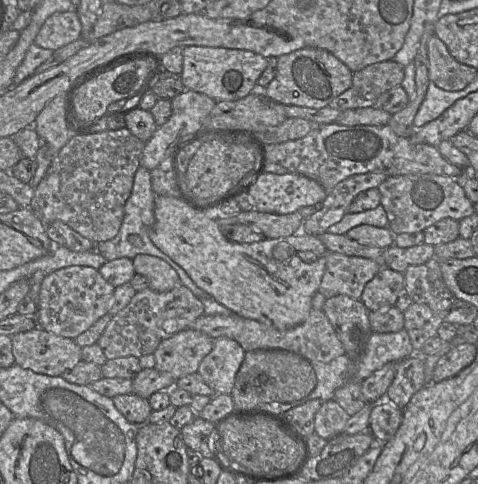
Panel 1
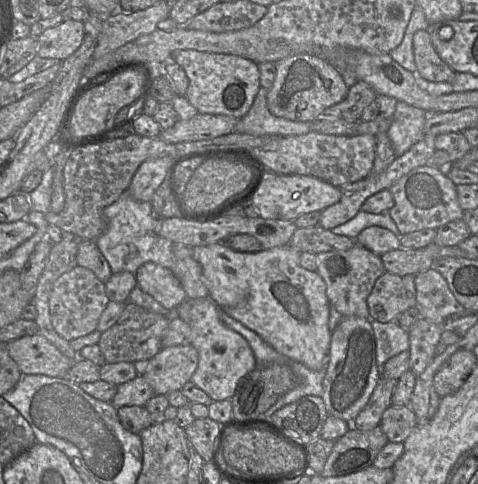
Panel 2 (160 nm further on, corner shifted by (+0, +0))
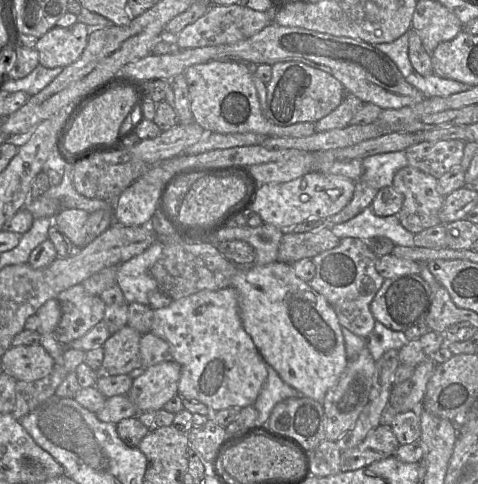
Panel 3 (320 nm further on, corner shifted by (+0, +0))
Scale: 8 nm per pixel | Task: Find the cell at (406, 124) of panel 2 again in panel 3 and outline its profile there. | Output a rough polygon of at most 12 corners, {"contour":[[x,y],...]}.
{"contour":[[405,151],[362,159],[360,180],[377,191],[409,166]]}

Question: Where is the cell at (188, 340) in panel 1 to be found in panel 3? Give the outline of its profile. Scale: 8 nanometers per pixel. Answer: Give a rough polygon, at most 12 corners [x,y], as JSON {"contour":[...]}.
{"contour":[[152,365],[127,393],[137,413],[157,412],[178,394],[181,366]]}

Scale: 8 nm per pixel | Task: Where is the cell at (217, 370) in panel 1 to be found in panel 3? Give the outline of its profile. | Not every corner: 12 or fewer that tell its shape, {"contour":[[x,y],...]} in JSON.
{"contour":[[233,287],[153,311],[178,394],[254,405],[267,363]]}

